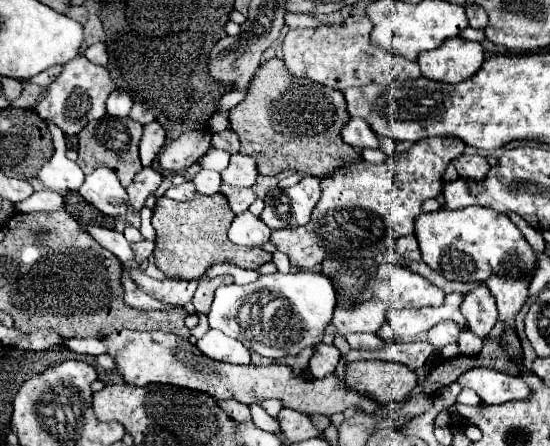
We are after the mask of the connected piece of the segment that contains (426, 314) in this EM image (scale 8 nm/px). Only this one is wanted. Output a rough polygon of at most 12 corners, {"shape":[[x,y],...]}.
{"shape":[[462,295],[440,307],[388,309],[394,335],[412,339],[446,319],[464,325]]}

